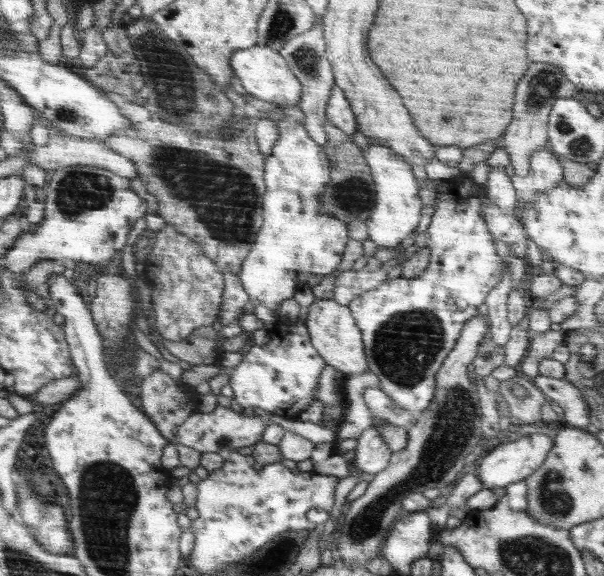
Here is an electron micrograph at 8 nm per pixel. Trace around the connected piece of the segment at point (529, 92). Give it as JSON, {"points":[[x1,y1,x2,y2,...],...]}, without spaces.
{"points":[[533,62,531,72,519,84,519,100,515,100,515,124,507,127,507,136,501,136,500,145,509,153,511,173,525,177,530,173,532,156,549,143,549,118,557,99,575,97,581,91,565,75,562,68,545,62]]}

